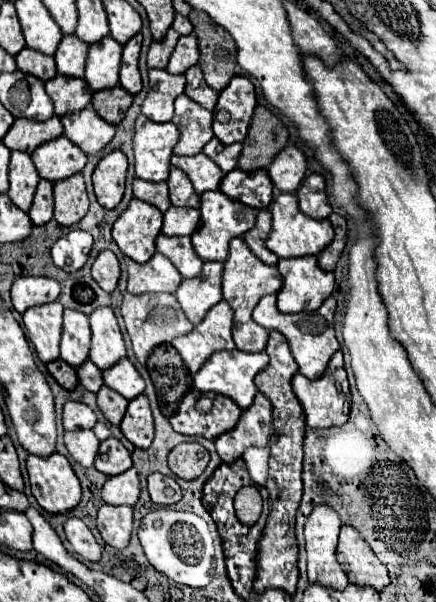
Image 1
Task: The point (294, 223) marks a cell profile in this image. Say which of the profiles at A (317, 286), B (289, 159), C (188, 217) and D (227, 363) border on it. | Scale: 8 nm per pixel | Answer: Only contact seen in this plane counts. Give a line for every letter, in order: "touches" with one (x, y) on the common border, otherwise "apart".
A: touches (298, 256)
B: touches (285, 192)
C: apart
D: apart

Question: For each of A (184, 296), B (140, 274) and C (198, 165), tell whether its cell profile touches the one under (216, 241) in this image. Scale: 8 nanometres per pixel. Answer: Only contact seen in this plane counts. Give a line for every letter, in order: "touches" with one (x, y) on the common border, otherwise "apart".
A: touches (214, 260)
B: apart
C: touches (209, 190)

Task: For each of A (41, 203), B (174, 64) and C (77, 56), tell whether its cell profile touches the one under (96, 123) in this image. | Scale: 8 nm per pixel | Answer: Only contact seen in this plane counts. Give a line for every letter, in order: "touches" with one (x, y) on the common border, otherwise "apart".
A: apart
B: apart
C: apart

